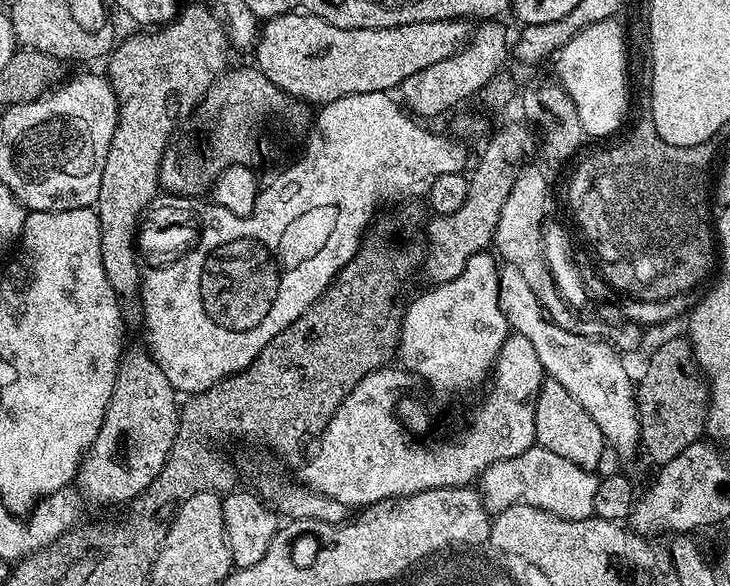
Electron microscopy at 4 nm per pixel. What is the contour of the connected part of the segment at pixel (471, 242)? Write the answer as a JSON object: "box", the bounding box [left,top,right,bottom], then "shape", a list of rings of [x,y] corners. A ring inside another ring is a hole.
{"box":[422,124,532,284],"shape":[[[508,124],[493,134],[476,164],[476,169],[475,164],[471,169],[462,206],[445,216],[433,215],[427,221],[426,255],[422,272],[425,272],[432,282],[445,284],[458,278],[466,262],[470,262],[474,254],[485,251],[492,244],[494,230],[498,226],[498,214],[502,214],[506,194],[510,194],[517,176],[522,171],[524,156],[530,155],[531,152],[532,136],[520,124]]]}

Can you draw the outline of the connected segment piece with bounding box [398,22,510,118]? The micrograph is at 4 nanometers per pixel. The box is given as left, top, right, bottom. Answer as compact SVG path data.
M480 22L477 25L469 35L467 44L453 56L442 62L434 62L434 66L426 66L426 70L418 70L418 74L410 74L410 78L400 83L399 99L413 117L440 116L471 96L479 97L482 89L495 76L501 75L503 68L500 67L503 66L504 59L510 56L510 36L508 40L508 32L500 22Z

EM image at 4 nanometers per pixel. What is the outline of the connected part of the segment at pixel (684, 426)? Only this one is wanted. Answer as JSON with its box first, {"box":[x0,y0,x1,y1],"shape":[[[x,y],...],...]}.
{"box":[635,337,708,466],"shape":[[[685,337],[671,339],[648,357],[647,375],[635,385],[640,441],[656,466],[678,458],[686,446],[705,435],[708,422],[708,381],[702,375]]]}

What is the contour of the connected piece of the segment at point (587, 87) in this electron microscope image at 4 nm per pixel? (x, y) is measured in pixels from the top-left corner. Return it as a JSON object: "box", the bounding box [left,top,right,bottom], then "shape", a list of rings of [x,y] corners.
{"box":[555,19,628,137],"shape":[[[619,19],[594,22],[594,26],[586,26],[555,57],[555,79],[570,94],[574,106],[578,110],[578,118],[582,118],[582,126],[589,137],[608,136],[620,128],[624,115],[628,112],[628,76],[624,71],[628,68],[628,56],[624,53],[624,28]]]}

